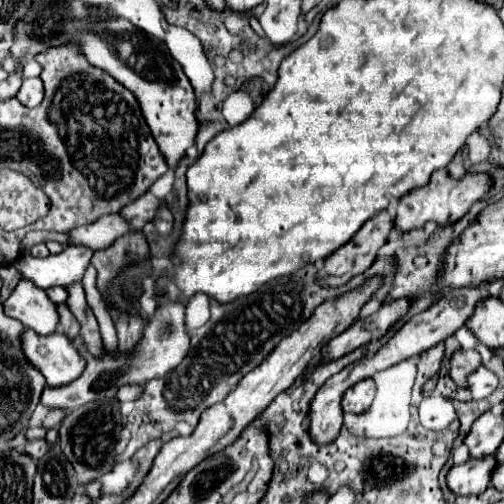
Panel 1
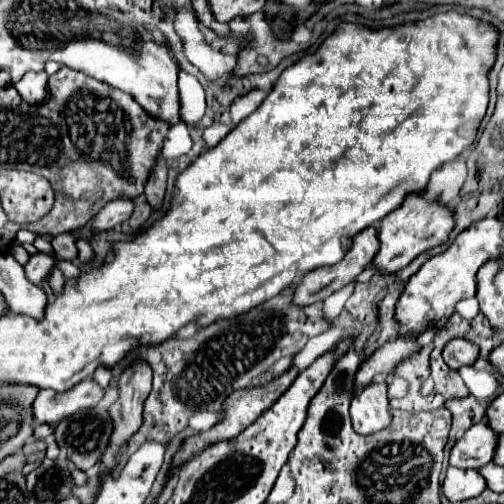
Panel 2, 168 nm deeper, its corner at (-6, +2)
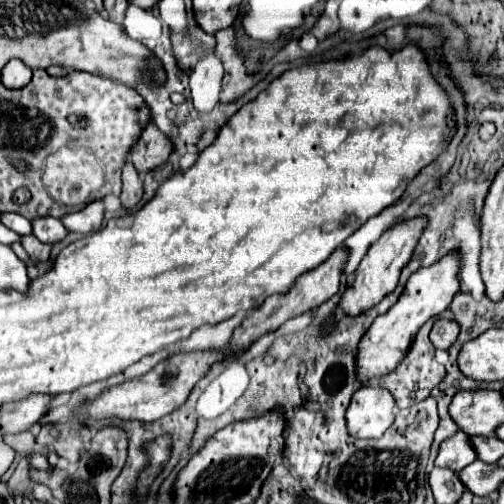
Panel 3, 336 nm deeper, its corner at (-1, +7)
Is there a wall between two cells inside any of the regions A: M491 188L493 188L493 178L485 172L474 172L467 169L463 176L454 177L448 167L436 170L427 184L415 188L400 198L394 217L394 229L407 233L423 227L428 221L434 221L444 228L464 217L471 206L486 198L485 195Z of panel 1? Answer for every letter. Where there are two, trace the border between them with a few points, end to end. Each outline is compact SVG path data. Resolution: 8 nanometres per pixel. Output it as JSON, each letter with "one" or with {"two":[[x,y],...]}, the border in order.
{"A":"one"}

